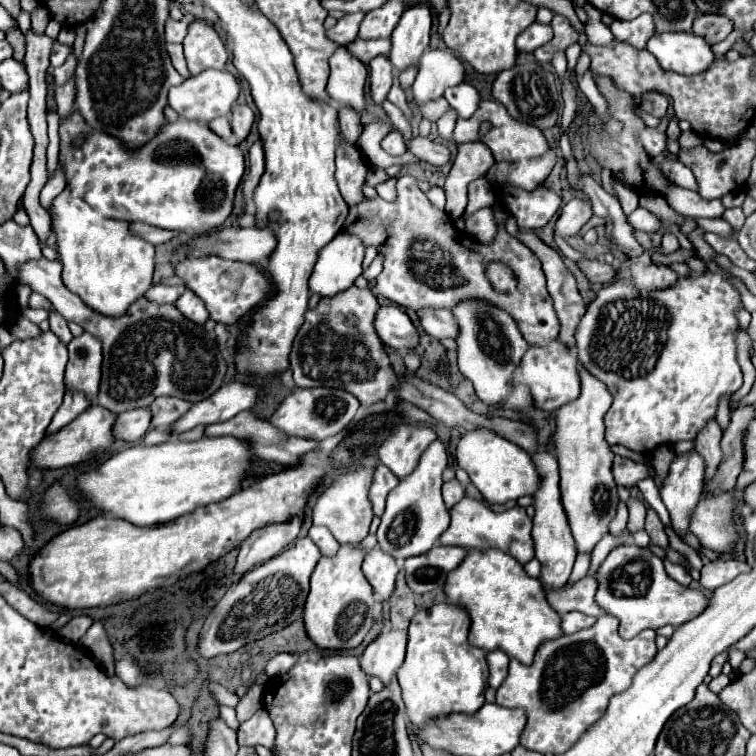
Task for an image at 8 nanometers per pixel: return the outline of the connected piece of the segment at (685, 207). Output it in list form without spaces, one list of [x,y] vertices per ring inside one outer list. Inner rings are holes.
[[[670,187],[666,191],[666,201],[668,205],[682,213],[684,217],[710,217],[710,219],[716,219],[716,217],[722,217],[724,213],[724,207],[722,207],[721,199],[714,199],[707,201],[702,199],[698,193],[694,191],[686,191],[682,187]]]

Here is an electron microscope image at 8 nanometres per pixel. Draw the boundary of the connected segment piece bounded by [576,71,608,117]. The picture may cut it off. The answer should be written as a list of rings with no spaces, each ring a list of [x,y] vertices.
[[[586,71],[586,73],[582,73],[582,75],[576,75],[576,87],[578,87],[578,91],[582,91],[582,93],[586,95],[586,99],[594,105],[594,111],[598,111],[602,117],[606,117],[608,105],[606,105],[604,97],[598,93],[596,83],[594,83],[594,77],[592,77],[590,71]]]

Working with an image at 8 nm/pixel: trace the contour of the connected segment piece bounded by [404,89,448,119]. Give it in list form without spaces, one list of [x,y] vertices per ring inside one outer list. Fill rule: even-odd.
[[[404,89],[404,93],[406,93],[408,103],[412,103],[424,119],[438,119],[448,109],[448,101],[444,97],[436,99],[436,101],[430,101],[430,103],[414,103],[414,99],[410,99],[410,89]]]

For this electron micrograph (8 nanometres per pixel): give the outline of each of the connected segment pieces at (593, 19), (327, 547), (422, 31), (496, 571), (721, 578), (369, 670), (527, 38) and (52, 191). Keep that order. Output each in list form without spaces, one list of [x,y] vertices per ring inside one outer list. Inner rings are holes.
[[[584,3],[584,11],[588,15],[588,21],[584,23],[588,41],[594,43],[594,45],[608,45],[608,43],[612,43],[614,35],[610,31],[610,27],[602,23],[602,13],[598,9],[594,9],[594,7],[590,7],[590,3]]]
[[[312,525],[308,535],[310,535],[310,539],[318,545],[318,549],[322,551],[322,555],[326,555],[326,557],[332,557],[332,555],[338,551],[338,547],[340,547],[340,543],[332,537],[332,533],[330,533],[326,527],[316,527],[316,525]]]
[[[416,3],[402,13],[392,33],[390,61],[396,67],[396,71],[418,65],[420,55],[428,47],[430,29],[432,29],[432,11],[428,3]]]
[[[470,549],[460,567],[448,575],[444,591],[450,603],[466,607],[472,619],[468,641],[484,651],[502,649],[510,659],[530,665],[544,641],[562,635],[560,615],[548,605],[542,583],[528,577],[524,567],[504,551]]]
[[[710,561],[702,567],[702,577],[700,577],[700,585],[708,591],[714,591],[716,587],[732,581],[736,575],[740,573],[748,573],[750,565],[746,561]]]
[[[386,629],[374,641],[370,641],[364,653],[360,655],[360,663],[366,675],[380,677],[384,683],[388,683],[404,661],[406,641],[408,641],[406,631],[394,629]]]
[[[534,21],[526,31],[522,31],[516,39],[518,51],[534,51],[542,45],[546,45],[552,39],[552,27]]]
[[[58,163],[56,171],[54,171],[54,177],[50,177],[50,181],[46,183],[46,187],[42,189],[42,195],[40,195],[42,205],[48,209],[48,207],[50,207],[50,201],[52,201],[58,193],[62,193],[64,187],[66,187],[66,177],[64,177],[64,171],[62,171],[62,167],[60,167],[60,163]]]

